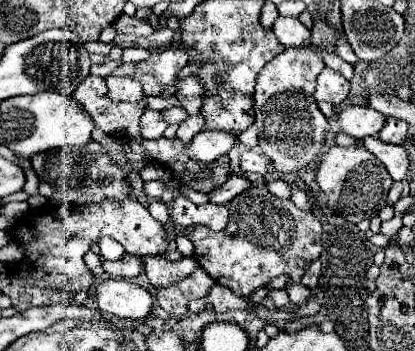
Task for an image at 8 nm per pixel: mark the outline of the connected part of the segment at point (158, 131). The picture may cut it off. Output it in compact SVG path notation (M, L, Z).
M145 110L139 124L141 124L143 138L149 138L149 140L159 138L167 128L167 122L161 118L161 112L155 112L155 110Z

